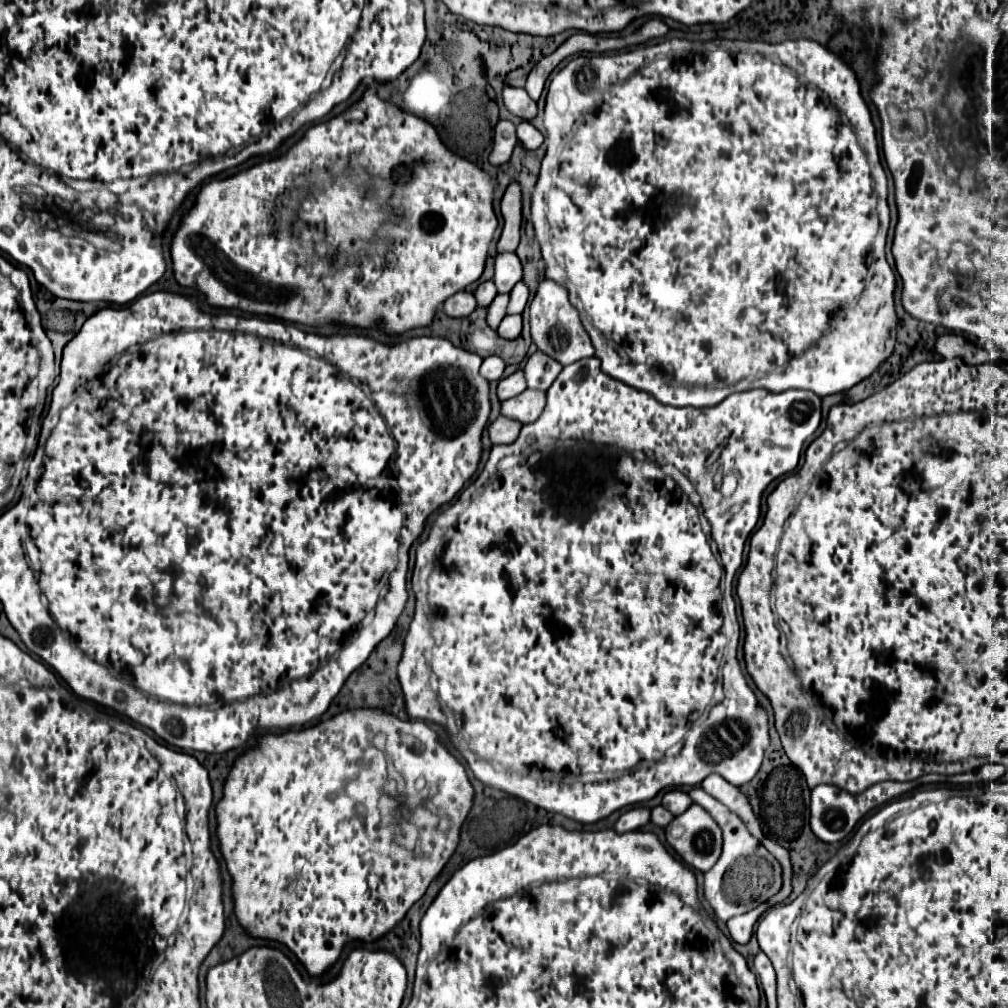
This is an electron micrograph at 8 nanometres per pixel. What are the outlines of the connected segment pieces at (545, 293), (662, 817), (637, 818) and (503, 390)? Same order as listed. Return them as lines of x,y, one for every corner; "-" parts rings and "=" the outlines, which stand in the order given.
545,279
539,283
537,293
529,305
529,321
531,321
531,339
537,345
537,349
545,355
549,355
551,359
559,361
561,365
569,365
575,363
579,359
591,357
595,353
589,335
585,333
585,329
581,327
579,321
579,313
575,307
571,307
569,297
567,297
567,289
557,285
551,279
=
659,805
659,807
651,809
651,823
659,825
659,827
667,827
671,819
673,819
673,815
671,815
665,807
661,807
661,805
=
635,807
635,809
625,811
625,813
617,819
617,823
615,823
613,829
615,829
617,833
627,833
627,831
635,831
635,829
643,827
647,821
649,821
649,809
645,809
645,807
=
519,369
513,375
509,375
509,377
505,377
505,379
499,381
499,385
497,385
497,397
499,397
499,401
505,401
509,397
515,397
515,395
523,393
525,389
527,389
527,385
525,385
525,379
523,379
523,371

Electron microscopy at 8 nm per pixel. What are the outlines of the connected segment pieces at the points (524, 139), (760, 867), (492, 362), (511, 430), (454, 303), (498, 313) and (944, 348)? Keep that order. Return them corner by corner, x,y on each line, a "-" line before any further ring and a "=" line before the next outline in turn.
521,121
517,125
517,143
525,149
537,149
543,143
543,135
529,121
=
693,787
689,791
689,797
693,799
693,803
701,805
723,831
721,857
705,873
705,885
703,885
705,899
709,901
715,917
721,921
727,921
735,915
749,911
751,907
757,907
759,903
775,895
781,889
781,865
777,863
777,859
765,847
761,847
757,839
753,839
753,835
745,829
741,819
737,819
737,815
729,813
725,805
721,805
717,799
707,795
701,787
=
487,357
483,359
483,365
481,365
481,377
485,377
487,381
499,381
501,375
503,375
503,369
505,369
505,363
501,357
=
497,417
491,425
489,425
489,439
493,445
509,445
517,439
519,431
521,431
521,423
507,419
507,417
=
461,291
461,293
455,293
453,297
449,297
445,303
443,303
443,311
445,315
449,317
467,317
473,309
477,307
477,301
471,293
467,291
=
497,295
493,299
493,303
489,305
489,311
487,311
487,323
489,323
489,327
493,327
493,329
499,327
501,319
505,317
507,301
509,301
509,295
=
945,333
935,341
935,351
949,359
949,357
959,357
963,359
967,365
977,365
977,363
987,363
989,361
989,353
979,349
977,345
973,345
971,341
967,341
963,335
957,333

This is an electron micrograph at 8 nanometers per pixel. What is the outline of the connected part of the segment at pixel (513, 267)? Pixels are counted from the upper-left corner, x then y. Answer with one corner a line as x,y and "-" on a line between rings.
499,253
495,257
495,275
493,283
499,293
509,293
517,281
521,281
521,261
515,253

